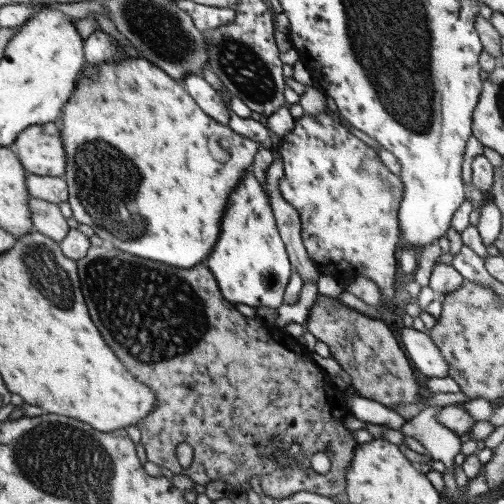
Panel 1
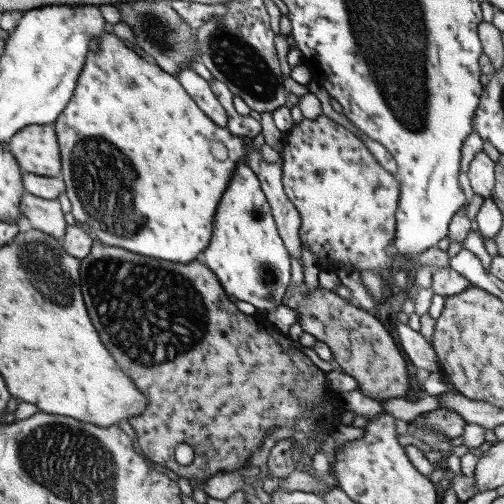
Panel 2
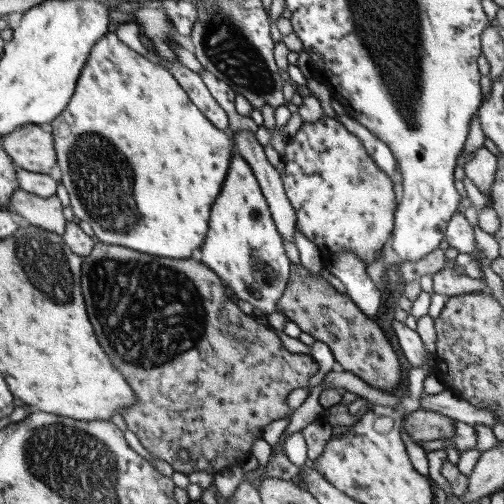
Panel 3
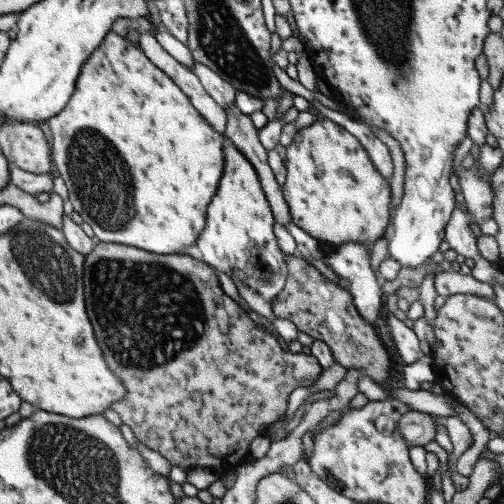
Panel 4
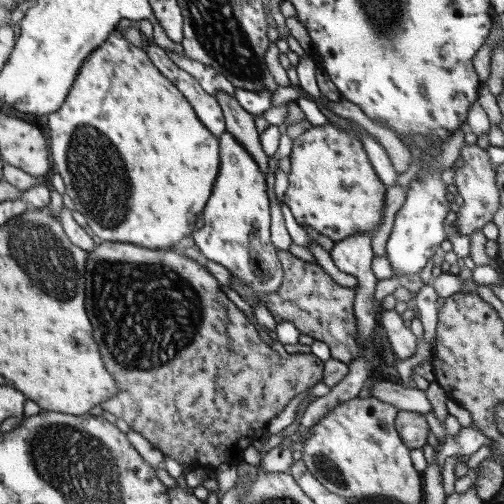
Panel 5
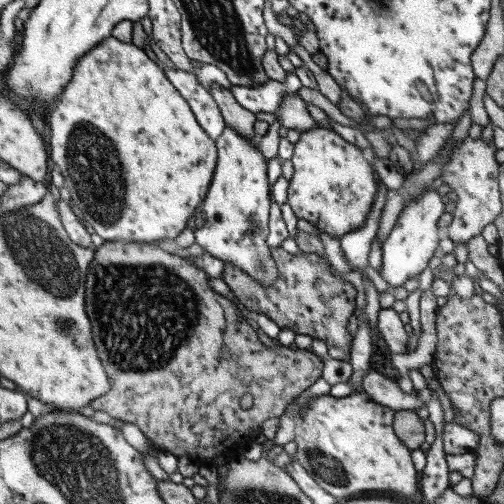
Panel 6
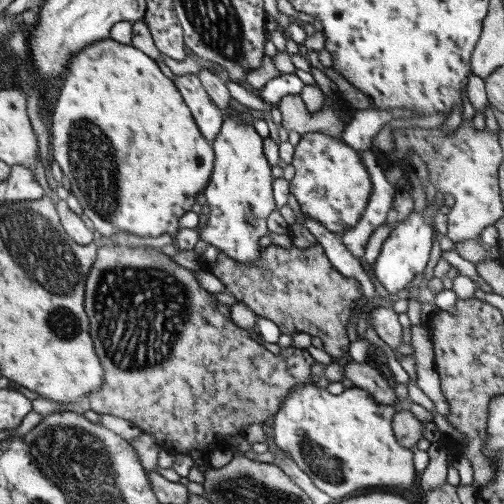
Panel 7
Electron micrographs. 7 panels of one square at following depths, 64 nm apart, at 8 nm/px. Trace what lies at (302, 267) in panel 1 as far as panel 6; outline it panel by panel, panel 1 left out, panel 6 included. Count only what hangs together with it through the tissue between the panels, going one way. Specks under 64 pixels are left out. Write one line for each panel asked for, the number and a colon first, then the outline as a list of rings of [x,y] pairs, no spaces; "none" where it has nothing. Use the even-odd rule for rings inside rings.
2: [[[253,150],[247,158],[247,166],[255,172],[255,176],[259,178],[261,182],[261,188],[265,192],[265,198],[271,206],[271,214],[273,214],[273,220],[277,224],[277,232],[283,240],[283,246],[289,254],[291,260],[295,260],[301,268],[303,268],[303,242],[299,238],[299,228],[301,228],[301,216],[299,212],[295,210],[295,206],[287,200],[285,192],[283,192],[283,184],[281,184],[281,178],[283,178],[283,164],[281,160],[279,162],[265,162],[261,160],[261,154],[259,150]]]
3: [[[227,130],[227,134],[235,140],[237,154],[243,156],[243,160],[247,160],[247,164],[251,166],[251,172],[259,182],[259,188],[263,192],[265,202],[269,204],[271,218],[273,218],[275,228],[281,234],[283,242],[295,244],[293,236],[297,232],[297,216],[295,216],[295,208],[291,206],[287,194],[283,190],[281,172],[265,156],[265,150],[259,144],[259,140],[255,138],[255,134],[251,134],[251,132],[229,132],[229,130]]]
4: [[[231,106],[227,110],[227,128],[225,128],[223,136],[229,138],[233,142],[233,146],[255,168],[255,174],[257,174],[259,184],[263,188],[263,194],[265,194],[265,198],[269,202],[269,208],[273,212],[275,224],[279,224],[287,230],[293,218],[291,218],[289,206],[285,202],[283,188],[275,180],[273,168],[269,166],[271,160],[267,158],[267,148],[259,142],[259,130],[255,130],[255,126],[251,124],[251,120],[247,116],[239,114],[237,106]]]
5: [[[219,94],[217,96],[217,104],[221,106],[221,112],[223,112],[225,132],[229,132],[253,156],[253,160],[257,162],[257,166],[263,172],[265,182],[267,182],[267,174],[269,174],[267,160],[269,160],[269,154],[267,154],[267,148],[261,146],[261,140],[259,140],[261,134],[257,134],[257,130],[255,130],[255,124],[253,124],[255,116],[245,114],[241,110],[241,106],[237,104],[237,100],[227,96],[227,94]]]
6: [[[213,86],[213,88],[209,90],[209,94],[213,96],[213,100],[215,100],[217,106],[219,106],[219,112],[221,112],[221,116],[223,116],[225,128],[235,130],[239,136],[243,136],[245,140],[249,140],[249,142],[255,144],[257,148],[263,148],[259,136],[253,132],[253,130],[255,130],[257,116],[253,116],[251,112],[245,112],[245,108],[239,106],[239,104],[235,102],[233,94],[231,94],[227,88],[223,88],[223,86]]]

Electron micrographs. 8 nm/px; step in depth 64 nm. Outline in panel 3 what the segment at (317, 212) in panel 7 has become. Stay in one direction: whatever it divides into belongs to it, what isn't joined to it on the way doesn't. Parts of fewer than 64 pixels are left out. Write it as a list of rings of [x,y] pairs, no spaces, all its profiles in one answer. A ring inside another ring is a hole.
[[[321,116],[313,124],[301,122],[295,136],[285,142],[281,166],[283,190],[297,216],[297,232],[311,240],[323,252],[325,260],[329,260],[333,254],[351,252],[367,268],[381,258],[381,248],[393,232],[399,190],[393,184],[393,178],[377,168],[355,134],[347,132],[337,120],[327,116]]]

